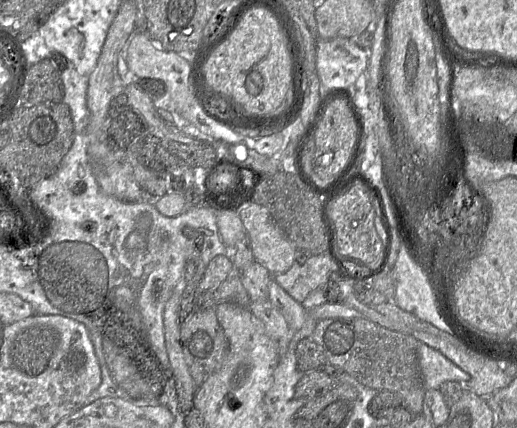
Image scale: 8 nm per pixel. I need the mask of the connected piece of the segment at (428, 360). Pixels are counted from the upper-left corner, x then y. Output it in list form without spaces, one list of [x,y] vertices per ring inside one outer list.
[[[419,343],[417,358],[425,389],[438,390],[447,381],[466,382],[470,375],[425,343]]]

